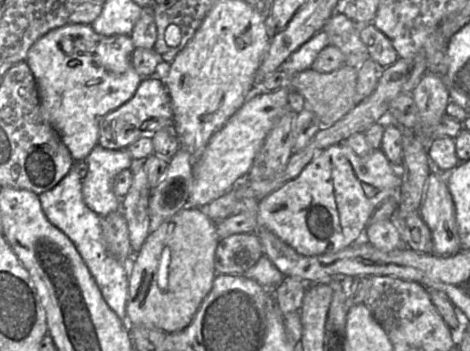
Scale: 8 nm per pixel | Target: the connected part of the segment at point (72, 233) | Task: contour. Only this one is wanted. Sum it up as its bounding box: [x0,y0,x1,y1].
[38,161,129,325]

